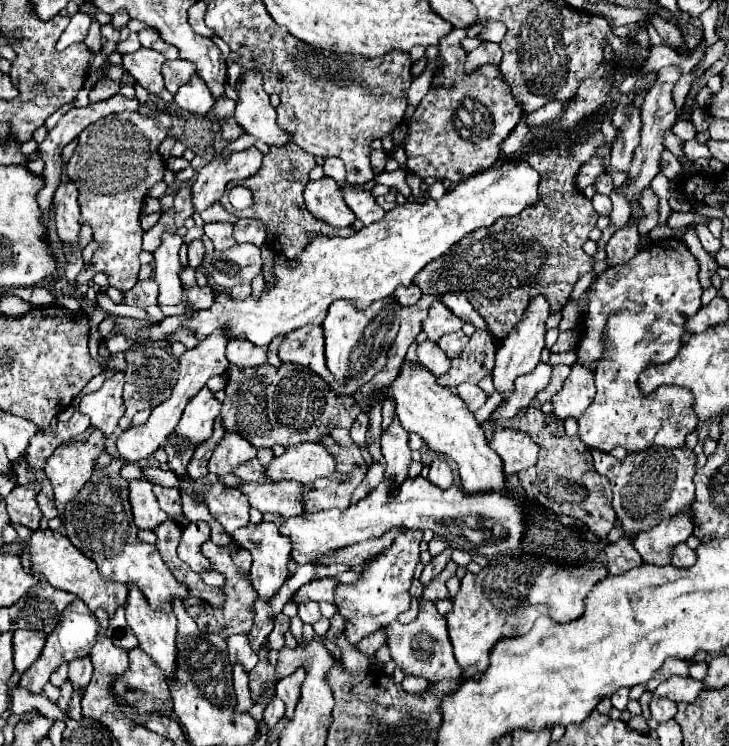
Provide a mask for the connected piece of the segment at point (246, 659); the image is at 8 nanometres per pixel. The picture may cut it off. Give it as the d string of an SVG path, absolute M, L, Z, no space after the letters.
M233 635L231 639L227 639L227 645L229 645L229 657L231 657L231 663L243 663L243 667L247 671L251 671L257 661L259 661L259 655L253 653L253 649L249 647L247 643L247 637L243 635Z

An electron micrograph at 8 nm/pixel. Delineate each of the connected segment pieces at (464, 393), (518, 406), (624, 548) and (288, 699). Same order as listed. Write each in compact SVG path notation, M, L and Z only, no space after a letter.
M461 383L457 387L457 393L469 405L471 411L477 411L479 407L483 407L485 401L487 401L487 397L489 397L479 385L473 385L473 383Z
M539 363L535 367L535 371L521 375L515 379L515 391L505 399L505 403L493 411L493 415L489 417L491 423L497 421L507 421L513 419L521 409L529 407L531 401L535 399L535 395L547 387L551 379L551 365L547 363Z
M619 539L617 543L607 545L605 555L607 555L609 575L623 575L629 569L639 567L643 563L641 555L635 551L635 547L631 545L629 539Z
M299 667L293 675L281 679L277 683L277 687L275 687L275 695L279 699L283 699L283 703L287 705L287 717L291 715L291 711L295 709L295 705L297 705L297 701L301 697L301 683L303 683L303 679L305 679L305 671L303 671L303 667Z

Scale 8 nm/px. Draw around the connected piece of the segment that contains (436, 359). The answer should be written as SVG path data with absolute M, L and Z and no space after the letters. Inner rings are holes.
M425 341L425 343L421 343L417 347L417 363L423 365L435 377L439 377L439 375L443 375L449 369L451 359L445 355L445 351L441 351L437 347L437 343Z

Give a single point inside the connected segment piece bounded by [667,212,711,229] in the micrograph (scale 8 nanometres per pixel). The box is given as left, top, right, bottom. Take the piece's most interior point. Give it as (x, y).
(677, 219)

